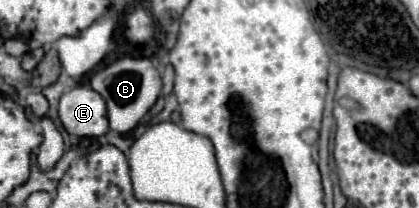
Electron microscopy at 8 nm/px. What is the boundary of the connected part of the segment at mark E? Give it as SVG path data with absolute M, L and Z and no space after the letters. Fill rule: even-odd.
M78 84L60 98L60 120L70 134L98 138L110 132L104 98L88 84Z

